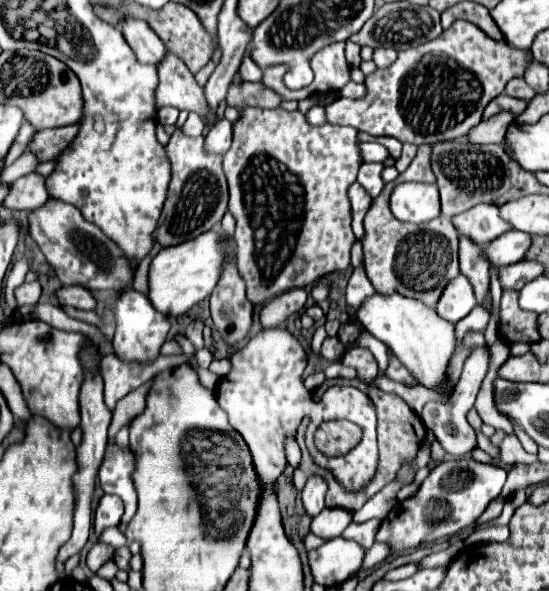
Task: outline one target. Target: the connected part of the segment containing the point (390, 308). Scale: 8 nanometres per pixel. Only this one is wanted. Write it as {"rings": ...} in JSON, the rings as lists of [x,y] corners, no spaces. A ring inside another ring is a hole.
{"rings":[[[372,295],[368,297],[356,317],[364,329],[368,329],[376,339],[386,343],[392,353],[400,359],[400,363],[412,373],[412,377],[426,389],[444,391],[446,399],[452,395],[452,385],[448,379],[448,365],[452,355],[456,353],[456,333],[454,323],[444,321],[434,313],[432,307],[426,307],[418,299],[410,299],[404,295]]]}

